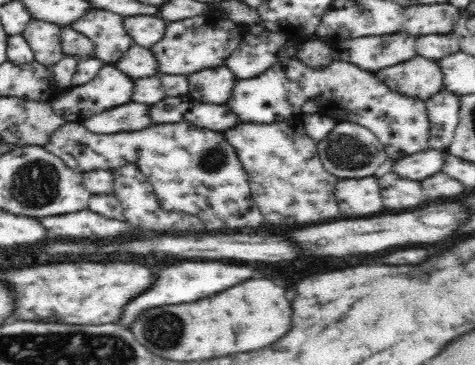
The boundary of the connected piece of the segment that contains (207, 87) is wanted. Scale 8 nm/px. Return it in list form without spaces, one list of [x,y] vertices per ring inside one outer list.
[[[215,66],[196,72],[196,74],[190,74],[188,82],[190,82],[190,94],[194,98],[202,98],[204,102],[224,104],[232,94],[236,78],[232,76],[228,68]]]

